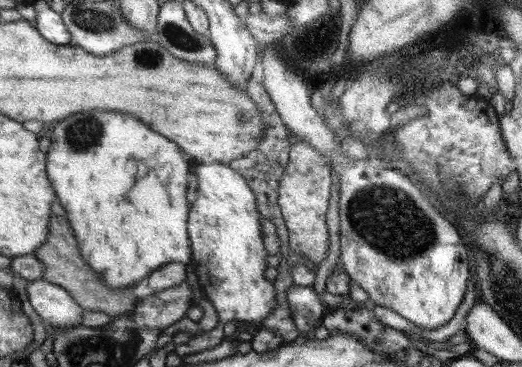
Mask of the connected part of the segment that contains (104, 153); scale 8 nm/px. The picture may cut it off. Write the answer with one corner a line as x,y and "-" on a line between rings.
91,111
91,113
75,113
73,117
67,117
65,121
59,121
53,129
53,143
49,147
48,179
53,189
57,189
57,203
61,204
67,213
68,223
72,226
76,238
79,239
80,252
84,260
92,266
97,274
101,275
109,288
129,288
145,281
146,277
165,264
181,262
188,264
191,261
191,241
187,237
187,213
189,213
189,201
187,201
187,175
191,171
189,159
185,159
185,153
179,151
176,142
170,138
151,131
149,126
141,123
140,118
125,115
125,113
113,113
113,111

